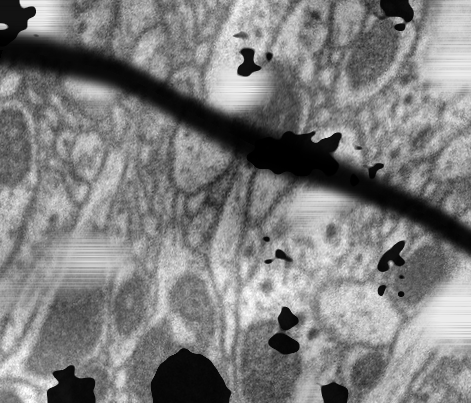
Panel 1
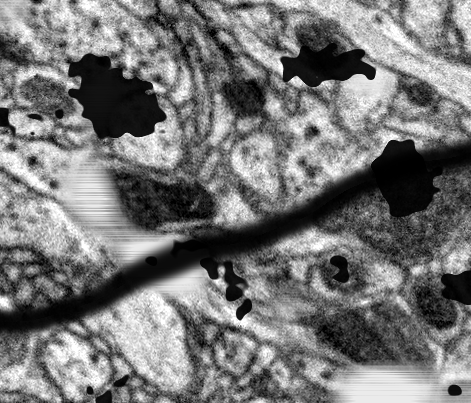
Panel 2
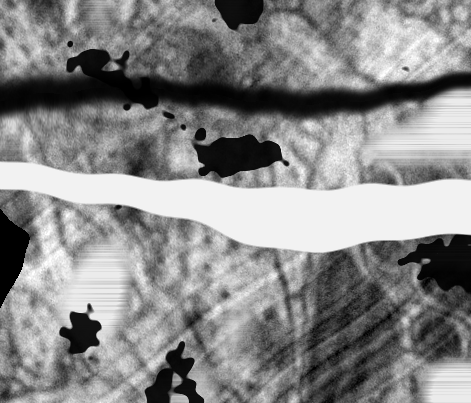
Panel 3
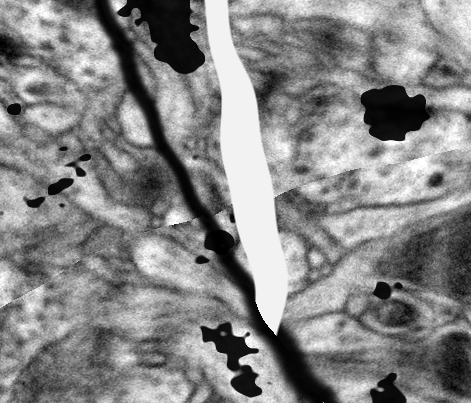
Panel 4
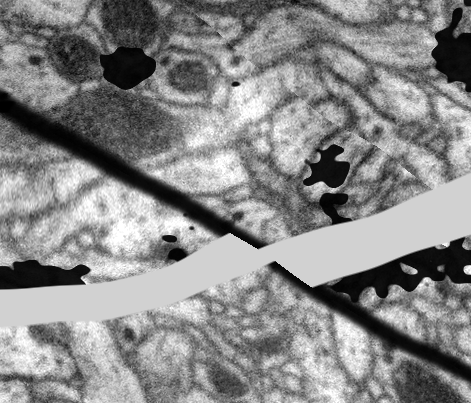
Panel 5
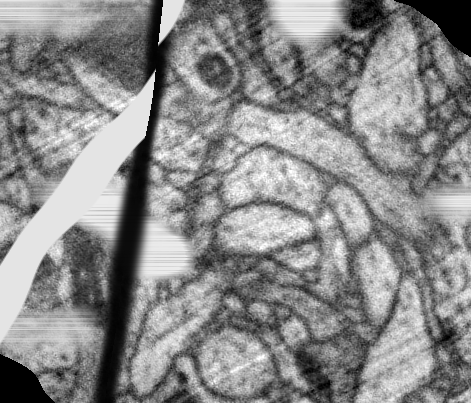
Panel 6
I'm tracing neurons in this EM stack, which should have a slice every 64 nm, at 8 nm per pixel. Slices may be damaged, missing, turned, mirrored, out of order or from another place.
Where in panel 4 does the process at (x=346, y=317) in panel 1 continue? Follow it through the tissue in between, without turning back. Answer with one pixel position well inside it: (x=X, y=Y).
(x=399, y=62)

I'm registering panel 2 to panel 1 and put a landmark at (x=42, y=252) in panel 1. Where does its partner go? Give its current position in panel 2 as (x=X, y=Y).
(x=322, y=383)

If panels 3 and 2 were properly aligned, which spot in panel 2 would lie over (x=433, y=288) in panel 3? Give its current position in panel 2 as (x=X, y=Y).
(x=397, y=311)

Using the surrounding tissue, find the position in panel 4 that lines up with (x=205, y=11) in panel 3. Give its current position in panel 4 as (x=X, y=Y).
(x=86, y=199)

